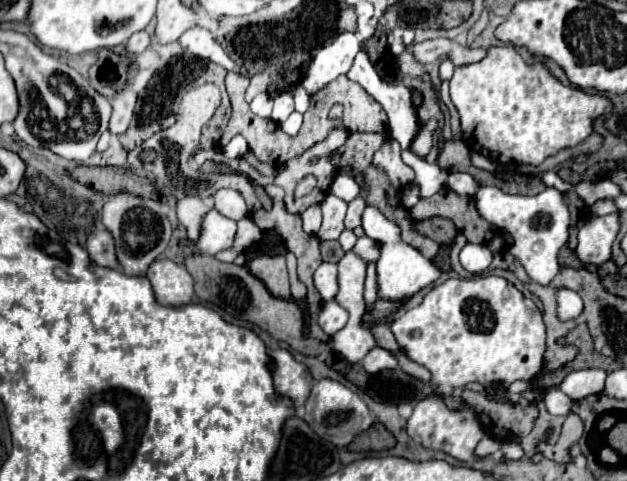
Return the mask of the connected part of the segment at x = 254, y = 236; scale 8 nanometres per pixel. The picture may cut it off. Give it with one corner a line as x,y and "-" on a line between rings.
245,217
237,223
237,235
235,235
235,241
233,241
233,247
231,249
225,249
221,253
217,253
215,257
219,261
227,261
231,263
237,255
241,255
249,245
257,243
261,239
261,231
259,227
251,221
251,217

